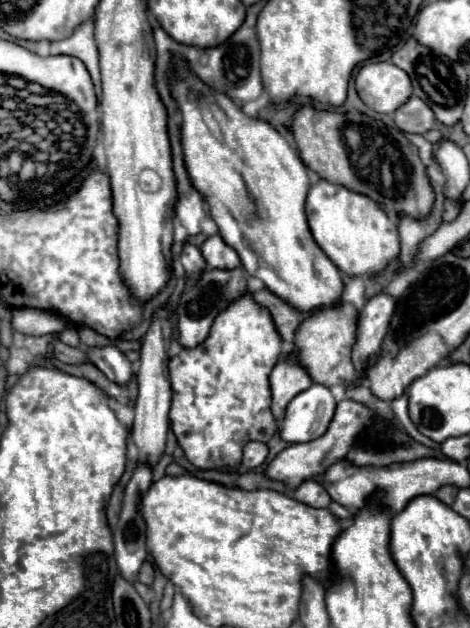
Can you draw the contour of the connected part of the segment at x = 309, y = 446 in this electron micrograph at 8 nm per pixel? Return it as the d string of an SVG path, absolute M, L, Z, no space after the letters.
M342 400L336 406L334 418L328 426L328 430L324 432L324 436L310 440L310 442L300 442L300 444L290 444L288 448L284 448L268 466L266 466L266 476L270 476L270 480L282 482L286 486L286 490L296 490L302 482L322 474L330 464L334 464L334 460L340 460L346 456L346 452L350 450L350 444L354 442L354 436L358 434L358 428L362 428L362 424L366 424L366 416L370 416L370 410L354 400Z

